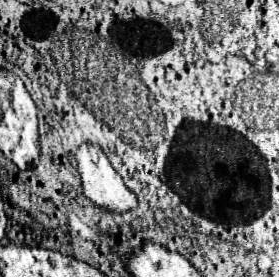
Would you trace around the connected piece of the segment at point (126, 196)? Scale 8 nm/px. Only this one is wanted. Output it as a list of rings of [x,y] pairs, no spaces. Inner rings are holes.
[[[85,143],[77,151],[79,173],[83,179],[85,195],[101,209],[109,213],[127,213],[137,207],[137,197],[125,187],[121,175],[111,167],[105,153]]]

